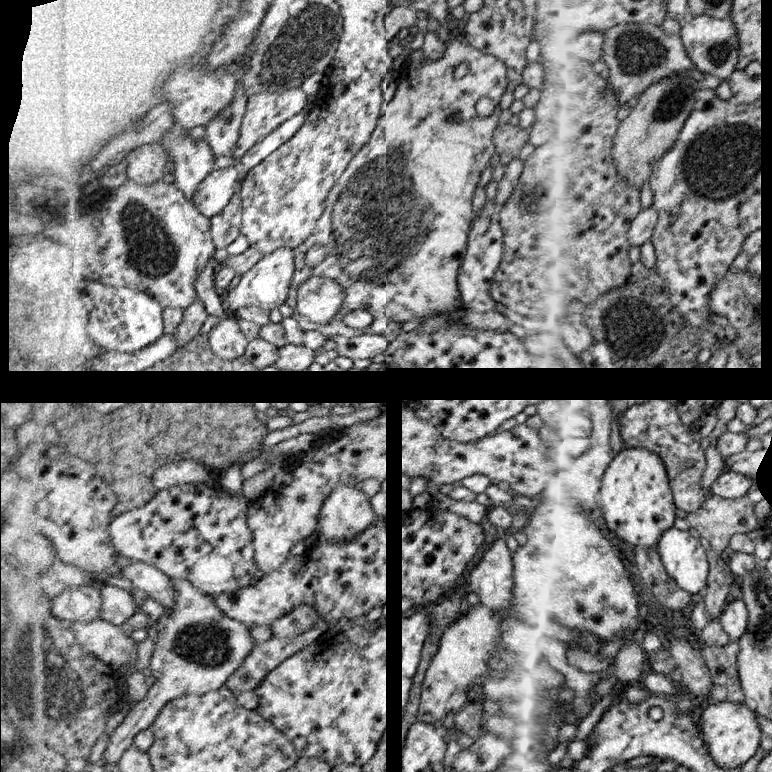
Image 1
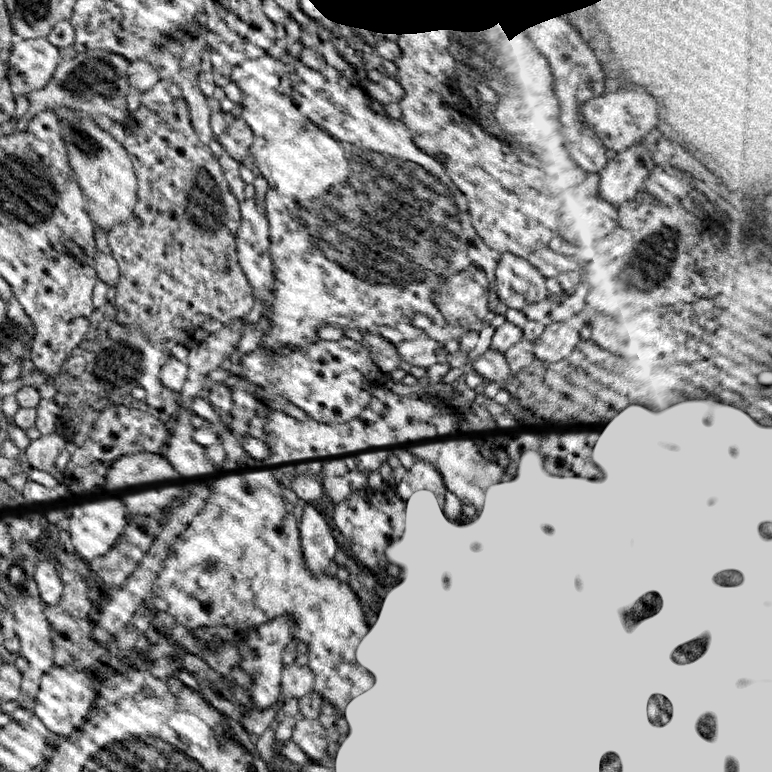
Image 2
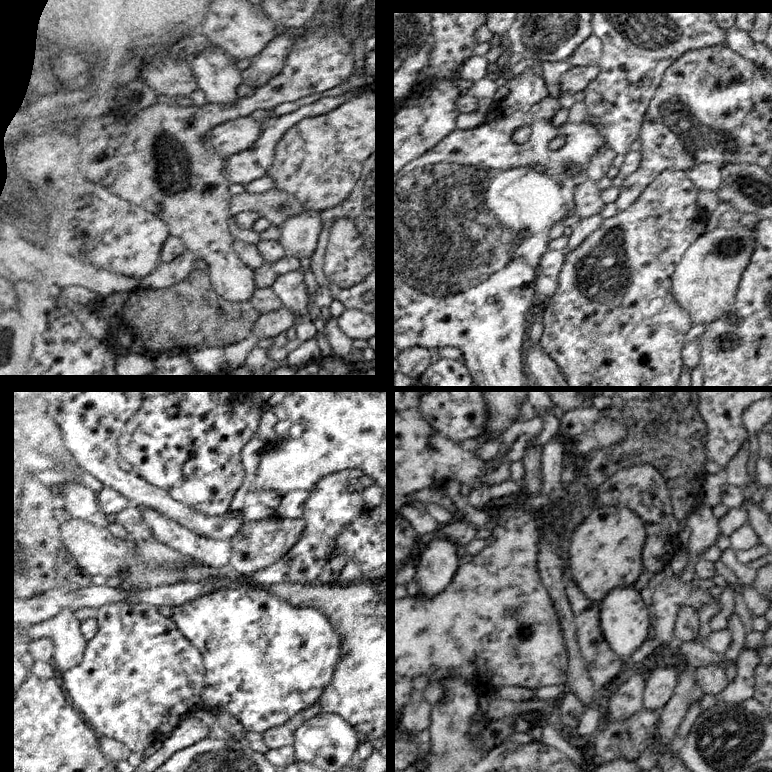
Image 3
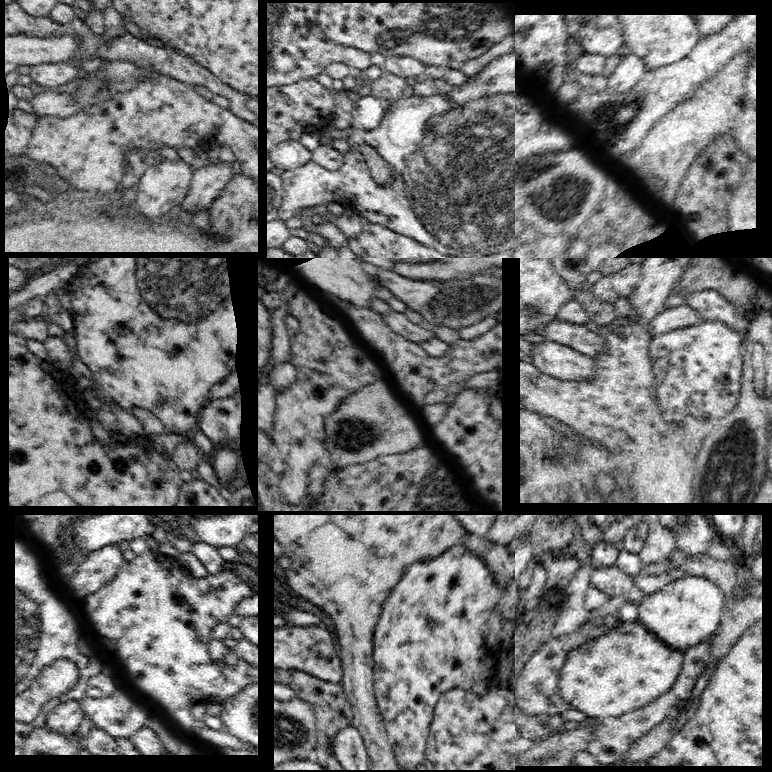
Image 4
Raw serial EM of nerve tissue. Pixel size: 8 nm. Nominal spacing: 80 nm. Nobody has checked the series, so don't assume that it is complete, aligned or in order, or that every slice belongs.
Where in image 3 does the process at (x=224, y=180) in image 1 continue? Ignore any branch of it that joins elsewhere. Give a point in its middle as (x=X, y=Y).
(x=230, y=140)

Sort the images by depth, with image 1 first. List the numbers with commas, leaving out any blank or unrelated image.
1, 2, 3, 4

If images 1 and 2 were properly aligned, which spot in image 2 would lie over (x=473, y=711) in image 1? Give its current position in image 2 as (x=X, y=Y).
(x=329, y=696)

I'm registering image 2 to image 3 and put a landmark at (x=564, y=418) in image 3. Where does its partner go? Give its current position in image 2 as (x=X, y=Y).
(x=215, y=374)

